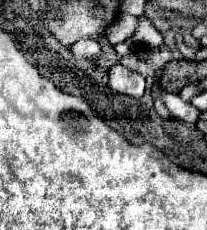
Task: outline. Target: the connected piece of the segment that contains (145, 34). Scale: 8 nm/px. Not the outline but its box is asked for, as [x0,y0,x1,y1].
[132,16,164,47]

